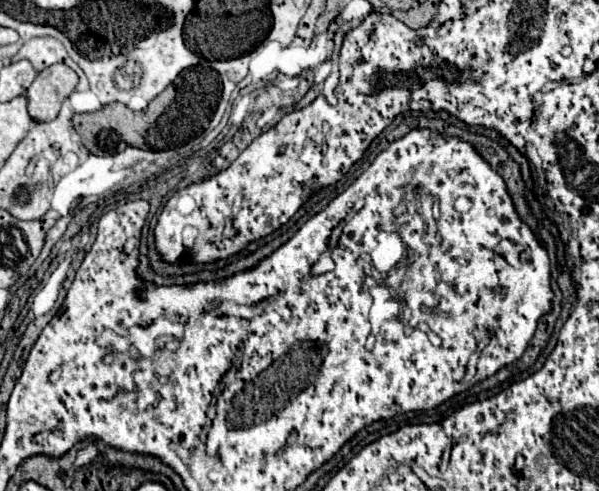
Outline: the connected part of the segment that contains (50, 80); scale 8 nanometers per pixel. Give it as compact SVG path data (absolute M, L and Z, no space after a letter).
M51 65L43 69L31 87L27 89L27 111L35 121L53 121L65 97L75 89L77 73L63 65Z

